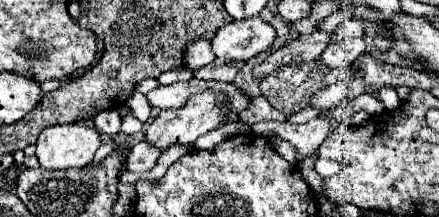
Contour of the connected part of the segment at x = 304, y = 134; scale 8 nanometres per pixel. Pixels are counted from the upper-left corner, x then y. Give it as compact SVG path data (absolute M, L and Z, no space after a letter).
M328 117L310 119L304 125L290 125L284 121L262 121L252 126L255 135L280 137L296 149L296 161L302 163L306 157L316 155L322 141L328 137L330 123Z

